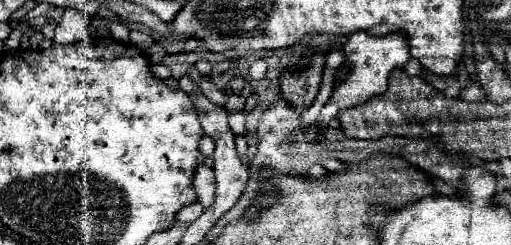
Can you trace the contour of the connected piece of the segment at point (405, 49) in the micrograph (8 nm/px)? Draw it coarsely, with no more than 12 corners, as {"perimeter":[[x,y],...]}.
{"perimeter":[[351,34],[341,78],[321,110],[319,136],[337,110],[387,90],[409,60],[405,34]]}

